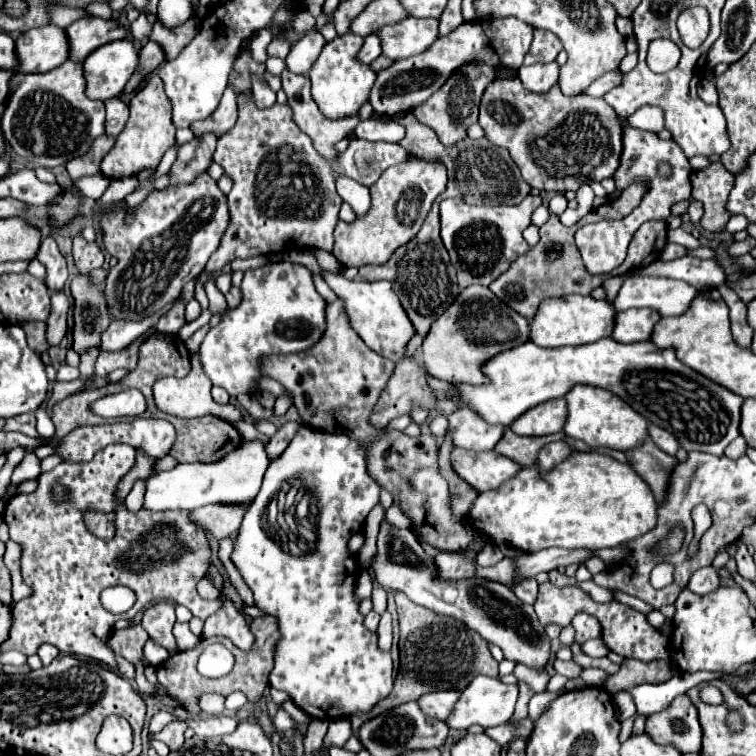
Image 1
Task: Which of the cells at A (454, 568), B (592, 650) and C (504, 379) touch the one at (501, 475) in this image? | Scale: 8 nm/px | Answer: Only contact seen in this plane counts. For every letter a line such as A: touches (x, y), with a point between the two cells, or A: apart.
A: apart
B: apart
C: apart

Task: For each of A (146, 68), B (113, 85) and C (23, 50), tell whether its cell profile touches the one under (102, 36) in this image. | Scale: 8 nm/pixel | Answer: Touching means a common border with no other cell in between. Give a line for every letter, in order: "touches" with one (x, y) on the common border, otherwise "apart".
A: apart
B: touches (102, 45)
C: touches (68, 42)

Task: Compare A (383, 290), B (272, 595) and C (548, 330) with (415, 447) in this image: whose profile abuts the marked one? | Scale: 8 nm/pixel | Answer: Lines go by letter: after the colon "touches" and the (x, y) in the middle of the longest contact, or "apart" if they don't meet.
A: touches (358, 334)
B: touches (350, 438)
C: apart

